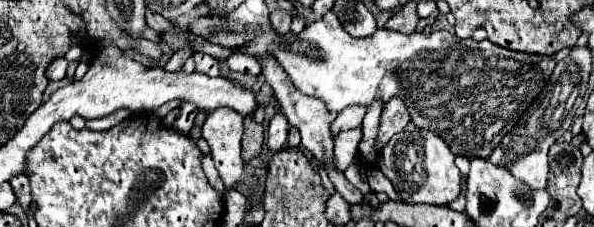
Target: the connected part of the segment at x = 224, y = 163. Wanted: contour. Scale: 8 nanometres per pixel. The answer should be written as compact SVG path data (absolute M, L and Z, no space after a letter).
M220 107L208 113L202 125L202 137L210 145L212 159L226 191L238 185L244 171L244 161L240 157L240 139L244 131L242 121L244 117L234 109Z

